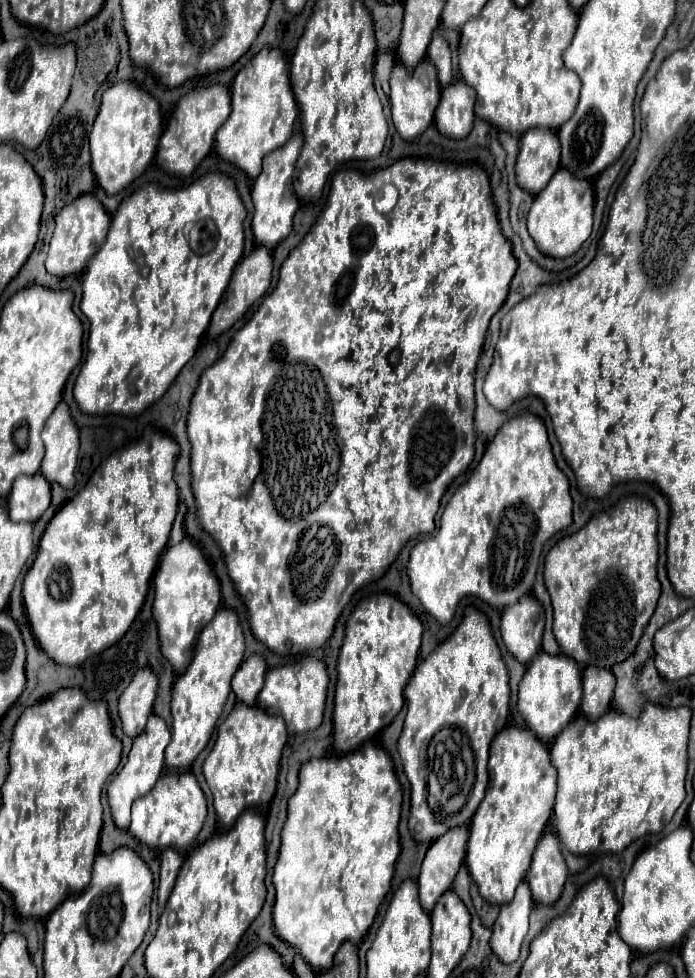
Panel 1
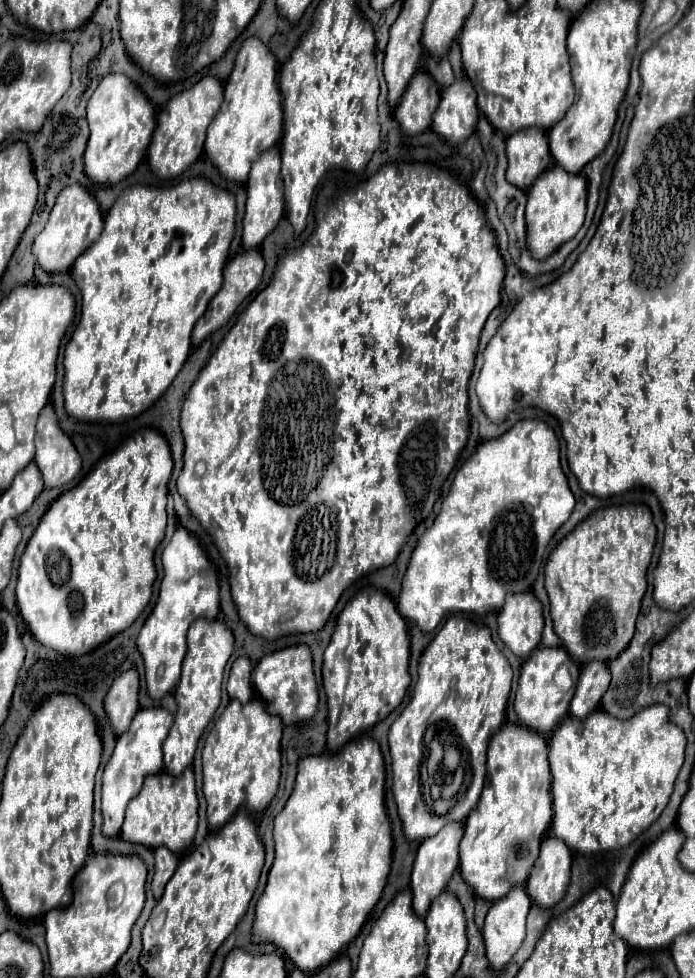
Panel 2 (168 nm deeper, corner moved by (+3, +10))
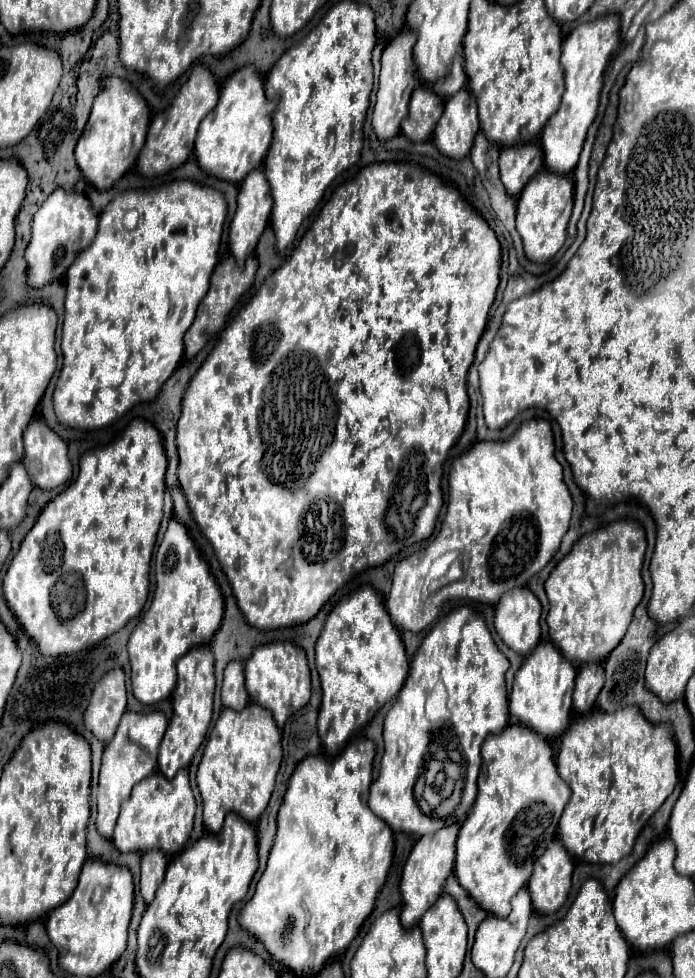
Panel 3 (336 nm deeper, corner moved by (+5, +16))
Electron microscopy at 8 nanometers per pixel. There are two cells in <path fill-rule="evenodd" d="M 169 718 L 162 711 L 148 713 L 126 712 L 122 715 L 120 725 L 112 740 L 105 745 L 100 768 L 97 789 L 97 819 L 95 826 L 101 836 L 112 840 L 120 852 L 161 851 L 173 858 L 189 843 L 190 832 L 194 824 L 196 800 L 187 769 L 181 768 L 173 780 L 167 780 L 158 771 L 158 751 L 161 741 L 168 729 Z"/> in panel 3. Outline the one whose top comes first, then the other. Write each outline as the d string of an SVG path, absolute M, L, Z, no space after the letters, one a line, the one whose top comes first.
M162 711L148 713L126 712L112 740L105 745L97 789L97 819L95 826L101 836L110 840L113 837L120 809L135 786L158 770L158 751L168 729L169 718Z
M181 768L173 780L167 780L160 771L155 771L135 786L128 800L125 800L112 842L120 852L161 851L173 858L189 843L194 824L196 800L190 788L187 769Z

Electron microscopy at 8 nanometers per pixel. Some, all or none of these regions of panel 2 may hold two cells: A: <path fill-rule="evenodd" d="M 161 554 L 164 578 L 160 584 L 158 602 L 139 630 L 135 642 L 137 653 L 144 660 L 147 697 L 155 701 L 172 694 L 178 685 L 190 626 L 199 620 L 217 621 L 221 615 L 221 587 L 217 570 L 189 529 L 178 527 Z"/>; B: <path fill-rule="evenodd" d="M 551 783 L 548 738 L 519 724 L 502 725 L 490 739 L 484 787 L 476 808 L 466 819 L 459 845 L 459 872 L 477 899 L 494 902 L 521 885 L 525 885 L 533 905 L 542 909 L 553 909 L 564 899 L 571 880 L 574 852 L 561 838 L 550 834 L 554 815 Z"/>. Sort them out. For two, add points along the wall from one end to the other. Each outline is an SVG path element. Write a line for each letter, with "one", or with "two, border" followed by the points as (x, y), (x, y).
A: one
B: two, border (549, 834), (541, 842), (537, 858), (529, 871), (524, 882), (525, 884)

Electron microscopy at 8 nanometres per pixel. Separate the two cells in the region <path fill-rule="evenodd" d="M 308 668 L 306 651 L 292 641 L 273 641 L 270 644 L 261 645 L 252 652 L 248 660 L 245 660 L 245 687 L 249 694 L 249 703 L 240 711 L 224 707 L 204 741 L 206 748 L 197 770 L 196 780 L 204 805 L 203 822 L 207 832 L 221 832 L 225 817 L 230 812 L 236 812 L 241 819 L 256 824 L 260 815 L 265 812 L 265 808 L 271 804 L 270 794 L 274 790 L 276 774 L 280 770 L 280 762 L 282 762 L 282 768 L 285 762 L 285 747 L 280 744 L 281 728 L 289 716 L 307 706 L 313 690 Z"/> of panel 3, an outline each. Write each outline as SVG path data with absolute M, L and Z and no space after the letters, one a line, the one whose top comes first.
M273 641L259 646L248 660L245 660L244 665L245 687L249 701L260 704L270 711L277 726L282 728L289 716L300 711L310 701L313 689L308 668L306 651L295 642Z
M249 701L248 705L245 706L245 708L241 709L240 711L233 710L232 708L224 707L222 710L222 713L220 713L220 716L218 719L213 723L213 727L208 732L208 735L206 737L206 741L204 741L205 747L203 751L202 756L202 762L200 762L198 766L198 775L197 775L197 783L198 783L198 790L200 793L200 796L202 796L202 804L203 810L204 810L204 824L206 826L207 832L209 833L218 833L221 832L221 828L223 827L223 824L225 822L225 817L230 812L236 812L236 815L240 815L241 819L244 819L246 822L249 822L251 824L256 824L256 821L259 820L260 815L265 812L265 808L271 804L272 800L270 800L270 794L272 794L272 790L274 790L274 782L276 782L276 774L278 774L278 770L280 770L280 762L282 762L282 768L283 764L285 762L285 747L280 744L281 740L281 728L279 728L276 724L276 721L274 721L273 714L270 713L266 708L261 707L260 704L252 703L252 701Z

